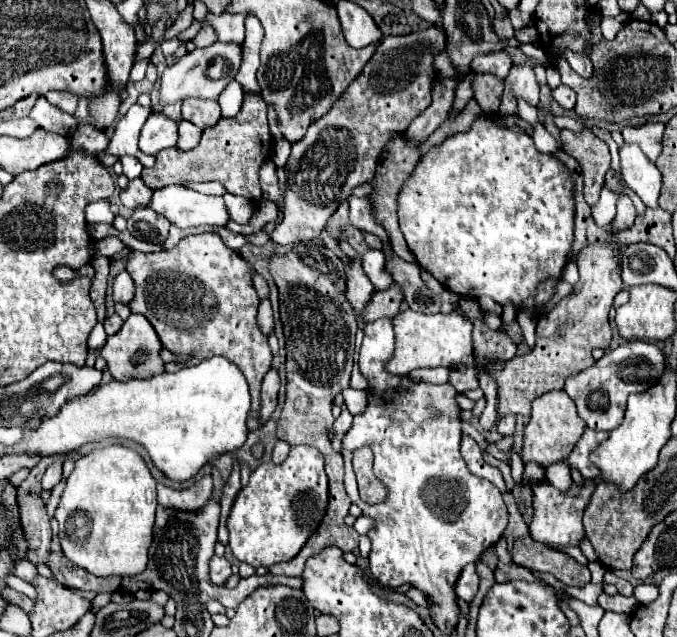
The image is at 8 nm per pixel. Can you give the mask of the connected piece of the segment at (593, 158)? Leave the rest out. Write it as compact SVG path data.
M590 128L582 132L560 130L560 142L566 154L574 156L584 176L584 198L588 206L596 204L604 187L605 174L610 168L611 155L608 146L592 134Z

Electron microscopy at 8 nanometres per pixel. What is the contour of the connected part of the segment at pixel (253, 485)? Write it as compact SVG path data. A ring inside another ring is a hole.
M292 446L286 462L272 464L262 462L250 476L250 482L246 488L240 490L240 494L234 500L230 518L228 518L228 530L230 530L230 550L234 558L240 562L246 562L254 568L258 566L272 566L276 562L292 560L300 548L306 544L306 540L316 532L324 512L328 506L328 476L324 472L324 460L322 454L312 446Z

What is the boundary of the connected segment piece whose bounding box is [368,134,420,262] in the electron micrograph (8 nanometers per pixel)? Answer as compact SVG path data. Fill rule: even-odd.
M396 134L396 136L392 138L392 142L384 148L384 154L382 154L382 158L380 158L380 162L378 162L378 168L376 168L376 178L374 178L374 182L372 182L372 184L374 184L374 192L372 192L368 198L370 198L372 204L374 204L378 222L386 228L386 232L388 232L388 236L390 236L390 244L392 244L394 252L396 252L400 258L408 260L408 262L416 262L416 258L410 254L410 250L408 250L408 246L406 246L406 242L404 242L404 236L402 236L402 232L400 232L400 228L398 228L398 218L396 218L398 192L400 192L402 184L404 184L404 182L410 178L410 174L414 172L416 162L418 162L418 158L420 158L420 148L418 148L418 146L412 148L412 144L410 144L408 140L404 140L404 138L406 138L404 134Z

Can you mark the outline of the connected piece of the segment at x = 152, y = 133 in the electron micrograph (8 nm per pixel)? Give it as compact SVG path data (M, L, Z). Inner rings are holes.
M150 114L140 134L140 150L146 154L158 154L178 142L178 124L164 114Z

